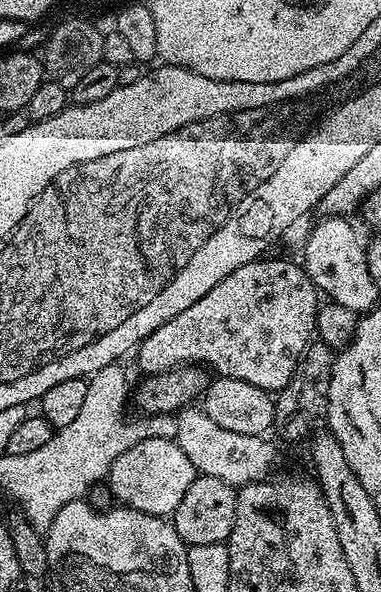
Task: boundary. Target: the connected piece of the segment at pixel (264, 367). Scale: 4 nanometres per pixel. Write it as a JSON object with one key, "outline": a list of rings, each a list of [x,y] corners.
{"outline":[[[259,258],[248,262],[248,266],[240,266],[240,270],[232,270],[232,274],[228,274],[228,278],[224,278],[224,282],[216,282],[216,286],[212,286],[212,290],[208,290],[208,294],[204,294],[204,298],[200,298],[200,302],[192,302],[192,306],[188,306],[188,310],[176,314],[176,318],[164,322],[164,326],[160,326],[152,334],[144,337],[142,343],[136,349],[138,368],[142,371],[140,373],[162,373],[170,368],[178,368],[182,365],[197,365],[209,370],[215,377],[240,378],[240,382],[252,382],[252,386],[260,386],[271,394],[281,392],[284,385],[292,378],[292,370],[296,370],[296,362],[302,357],[302,351],[307,344],[311,343],[312,337],[315,335],[320,307],[320,293],[314,287],[310,275],[306,273],[306,269],[302,267],[301,263],[294,261],[293,264],[290,260],[266,259]]]}

